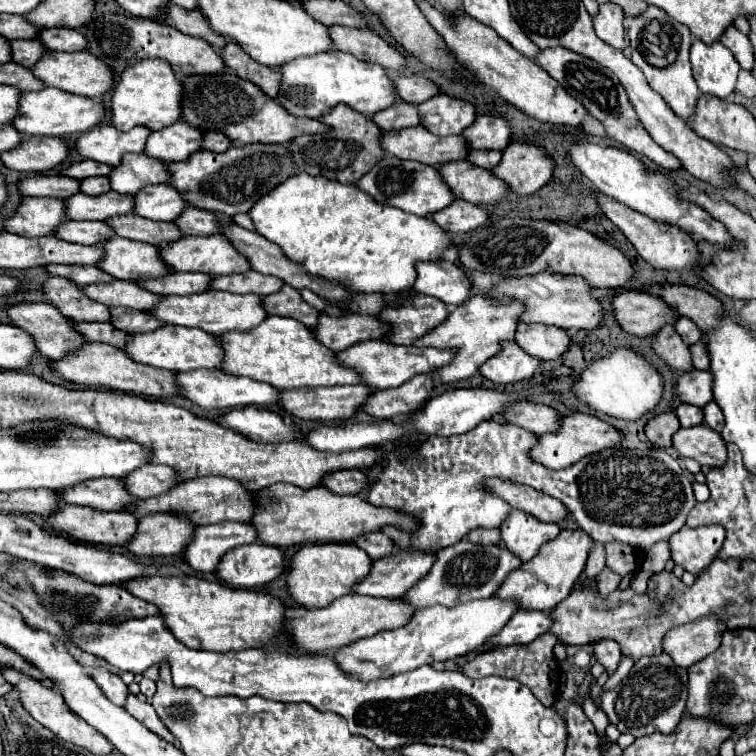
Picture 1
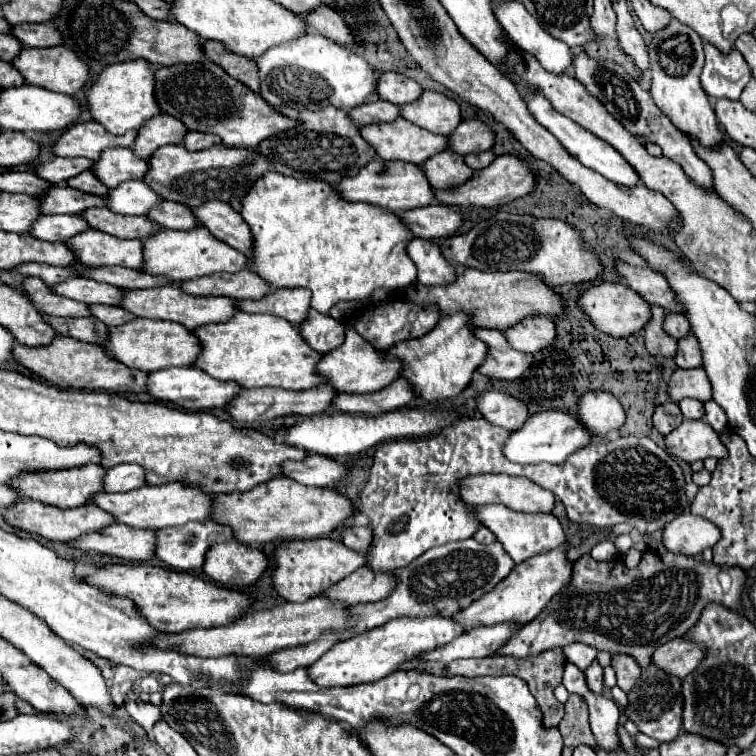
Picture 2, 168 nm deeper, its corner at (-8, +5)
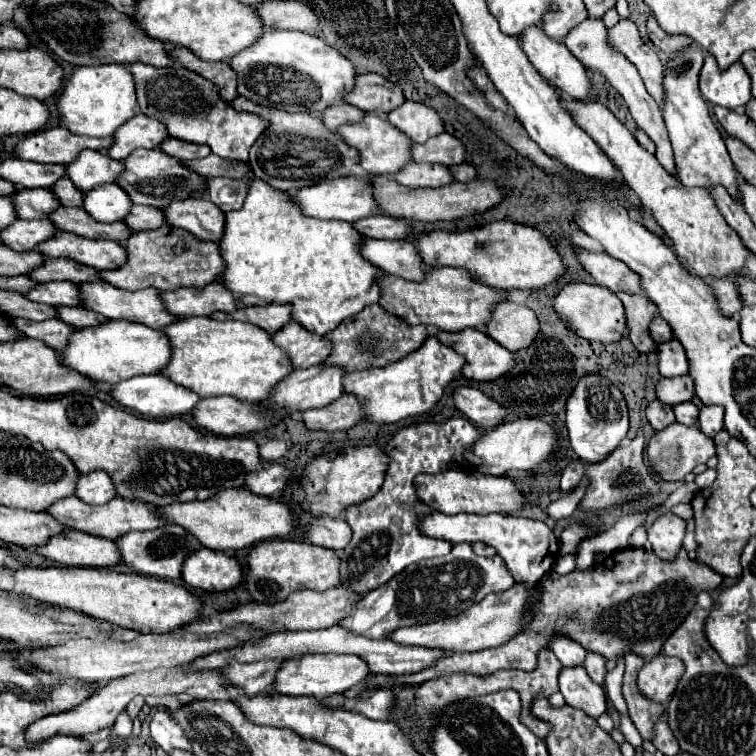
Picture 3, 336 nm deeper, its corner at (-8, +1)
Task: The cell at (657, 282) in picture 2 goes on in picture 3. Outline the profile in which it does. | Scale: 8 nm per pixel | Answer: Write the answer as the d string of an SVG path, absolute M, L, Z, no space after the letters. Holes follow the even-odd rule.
M575 246L575 254L579 258L579 264L583 264L585 272L591 274L595 284L605 286L611 292L643 294L639 278L621 260L609 258L607 254L595 254L577 246Z

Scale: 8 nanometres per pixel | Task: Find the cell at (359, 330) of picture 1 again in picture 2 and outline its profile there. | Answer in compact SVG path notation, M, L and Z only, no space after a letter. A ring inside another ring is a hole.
M309 310L307 320L299 326L307 344L317 352L331 352L345 340L345 326L329 314Z

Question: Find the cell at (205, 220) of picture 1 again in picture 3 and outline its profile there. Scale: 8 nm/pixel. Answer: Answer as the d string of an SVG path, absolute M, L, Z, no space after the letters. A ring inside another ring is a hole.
M135 206L133 210L129 210L129 216L125 216L123 220L133 232L141 232L141 230L155 230L159 226L165 224L163 212L157 208L149 208L149 206Z

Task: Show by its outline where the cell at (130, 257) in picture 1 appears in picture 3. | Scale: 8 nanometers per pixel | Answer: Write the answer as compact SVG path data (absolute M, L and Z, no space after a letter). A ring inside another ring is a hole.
M55 232L49 240L41 242L37 250L47 258L69 258L97 270L121 268L127 260L125 250L117 242L109 240L89 240L69 232Z

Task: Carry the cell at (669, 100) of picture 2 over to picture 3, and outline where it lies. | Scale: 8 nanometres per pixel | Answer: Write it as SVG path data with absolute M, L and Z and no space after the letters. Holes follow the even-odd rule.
M693 42L691 48L685 52L679 52L665 64L665 104L663 104L663 118L669 130L669 138L675 152L677 162L677 176L679 180L693 188L713 188L713 186L725 186L727 192L733 196L733 200L741 202L741 192L737 186L737 170L727 154L725 142L715 128L709 108L705 100L701 98L697 80L699 70L703 66L703 54Z

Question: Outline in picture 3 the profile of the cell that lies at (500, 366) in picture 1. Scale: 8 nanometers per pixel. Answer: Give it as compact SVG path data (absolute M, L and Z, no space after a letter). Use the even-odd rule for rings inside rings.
M465 328L461 332L435 332L437 340L441 340L441 344L457 350L463 358L465 364L461 368L461 374L467 380L475 380L475 382L491 382L499 376L503 376L505 372L509 372L513 368L513 354L509 350L505 350L503 346L499 346L491 336L487 336L485 332L479 332L475 328Z

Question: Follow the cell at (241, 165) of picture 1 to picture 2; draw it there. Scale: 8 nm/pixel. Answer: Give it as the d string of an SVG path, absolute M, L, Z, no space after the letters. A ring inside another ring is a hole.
M221 144L201 152L189 152L181 146L163 146L149 158L149 166L151 170L145 176L145 182L163 196L163 200L195 208L209 200L231 202L235 196L241 200L245 192L249 192L251 182L257 182L257 178L267 172L269 160L265 160L257 148L225 148Z

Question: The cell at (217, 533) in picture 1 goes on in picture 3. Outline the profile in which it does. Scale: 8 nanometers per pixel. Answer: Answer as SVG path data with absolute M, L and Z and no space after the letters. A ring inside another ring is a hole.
M165 524L147 532L129 532L121 538L115 538L117 550L121 552L121 564L125 564L135 574L145 574L161 580L177 580L181 576L181 564L187 554L201 550L203 546L195 536L185 532L181 526Z

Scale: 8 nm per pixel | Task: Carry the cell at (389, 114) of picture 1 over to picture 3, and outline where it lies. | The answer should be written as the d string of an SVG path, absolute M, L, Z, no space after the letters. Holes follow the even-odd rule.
M341 102L341 104L333 104L333 108L325 108L325 114L321 114L321 120L329 130L335 132L343 124L357 124L363 116L365 116L363 110L357 110L355 106Z

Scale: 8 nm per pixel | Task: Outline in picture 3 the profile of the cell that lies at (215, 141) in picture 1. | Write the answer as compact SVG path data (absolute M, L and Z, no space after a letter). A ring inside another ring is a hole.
M165 138L159 146L159 150L163 150L167 156L179 158L179 160L195 160L195 158L205 158L211 154L209 146L203 144L191 144L191 142L183 142L177 138Z

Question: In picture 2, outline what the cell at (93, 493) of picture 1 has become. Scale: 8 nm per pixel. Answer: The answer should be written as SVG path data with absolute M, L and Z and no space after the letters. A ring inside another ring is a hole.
M87 464L81 468L71 468L71 470L59 470L59 472L37 472L37 474L23 474L17 480L11 482L11 486L21 492L23 498L33 498L43 504L51 504L57 508L77 508L93 500L103 488L101 480L105 478L105 468L99 464Z

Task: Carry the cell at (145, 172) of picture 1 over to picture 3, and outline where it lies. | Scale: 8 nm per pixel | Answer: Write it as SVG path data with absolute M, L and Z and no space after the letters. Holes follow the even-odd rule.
M85 150L73 164L65 166L65 176L73 180L81 192L87 192L89 188L95 188L97 184L115 182L115 178L123 172L123 162L111 160L107 154L97 150Z

